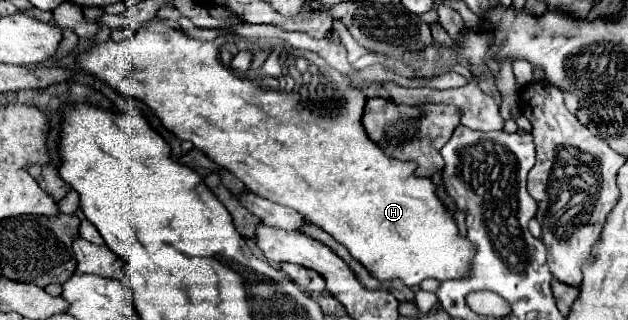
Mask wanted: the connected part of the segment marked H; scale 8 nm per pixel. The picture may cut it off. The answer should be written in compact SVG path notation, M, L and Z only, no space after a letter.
M155 18L142 26L139 32L127 40L127 42L105 42L105 44L95 44L93 48L89 48L81 58L81 68L85 72L91 72L95 74L99 80L107 82L111 88L127 94L127 96L133 96L133 98L139 98L141 102L145 102L155 114L157 118L163 122L163 126L173 132L177 138L181 140L189 140L193 142L201 152L205 152L215 164L219 166L225 166L229 172L233 172L253 194L261 196L261 198L267 198L275 204L281 204L281 206L289 206L293 210L297 210L299 214L305 216L305 220L309 224L315 224L319 228L323 228L325 232L329 232L337 242L345 244L347 250L377 278L377 280L395 280L399 278L405 286L419 286L423 280L427 278L435 278L439 282L443 280L459 280L459 278L465 278L469 276L469 268L471 268L471 260L475 256L475 244L471 244L471 240L467 240L465 236L459 234L457 230L457 224L455 224L455 218L453 218L453 212L449 212L445 208L445 204L441 202L441 198L437 196L437 186L429 180L429 178L417 178L415 176L415 164L407 164L407 162L399 162L395 158L389 158L383 154L383 150L369 140L367 132L363 132L363 124L361 124L361 116L363 116L363 106L365 106L365 92L359 90L359 88L353 88L349 82L347 86L345 84L339 84L335 86L335 98L343 98L341 100L341 106L335 108L335 112L331 116L327 114L321 114L321 108L319 106L313 106L313 104L307 104L301 100L301 94L299 92L287 92L287 90L271 90L271 88L261 88L257 84L253 84L251 80L243 80L243 78L237 78L231 68L229 68L229 58L225 58L221 52L225 48L225 38L217 38L213 42L201 42L201 40L193 40L189 38L187 34L183 32L177 32L170 28L166 28L163 21Z

